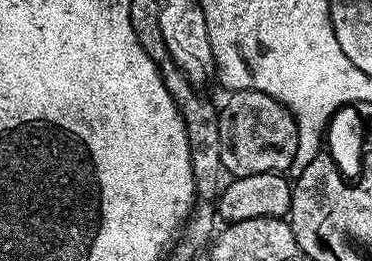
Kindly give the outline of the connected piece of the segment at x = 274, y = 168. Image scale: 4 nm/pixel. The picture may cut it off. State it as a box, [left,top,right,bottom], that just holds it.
[220,89,298,177]

